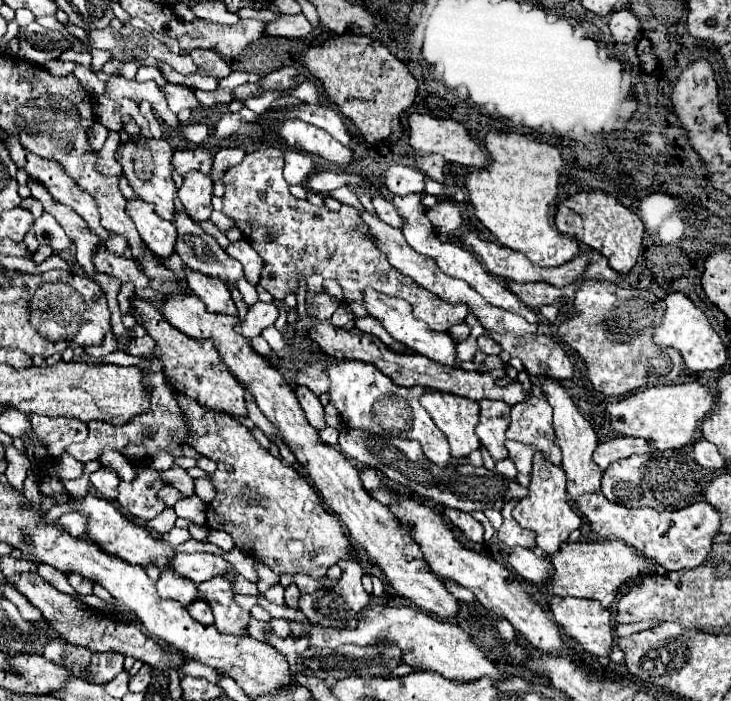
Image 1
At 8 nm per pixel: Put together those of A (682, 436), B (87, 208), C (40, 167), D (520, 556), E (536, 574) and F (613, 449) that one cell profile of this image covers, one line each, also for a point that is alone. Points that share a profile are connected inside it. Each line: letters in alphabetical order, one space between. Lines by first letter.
A
B C
D E
F

